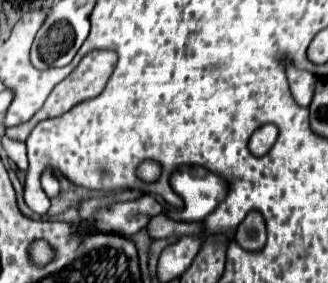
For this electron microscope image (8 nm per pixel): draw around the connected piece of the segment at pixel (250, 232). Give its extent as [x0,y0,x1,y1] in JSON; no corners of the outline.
[236,211,266,251]

